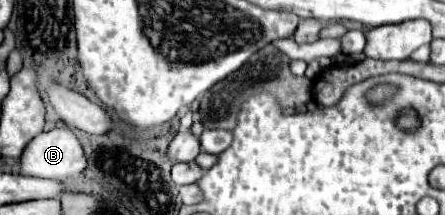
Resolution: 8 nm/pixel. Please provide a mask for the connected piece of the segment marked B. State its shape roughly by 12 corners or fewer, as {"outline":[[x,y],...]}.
{"outline":[[37,135],[21,155],[21,175],[65,181],[87,167],[77,135]]}

